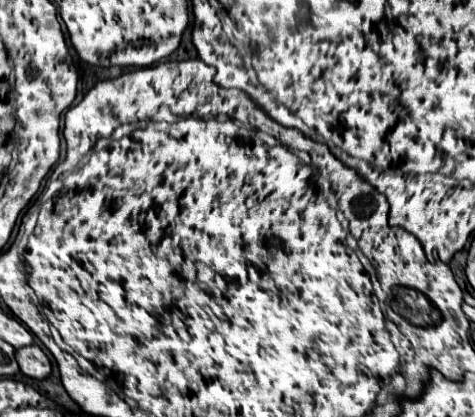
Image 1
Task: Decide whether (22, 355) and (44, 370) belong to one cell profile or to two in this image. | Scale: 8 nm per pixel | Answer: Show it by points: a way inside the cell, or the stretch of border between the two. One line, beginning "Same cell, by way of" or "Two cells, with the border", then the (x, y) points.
Same cell, by way of (43, 370)

